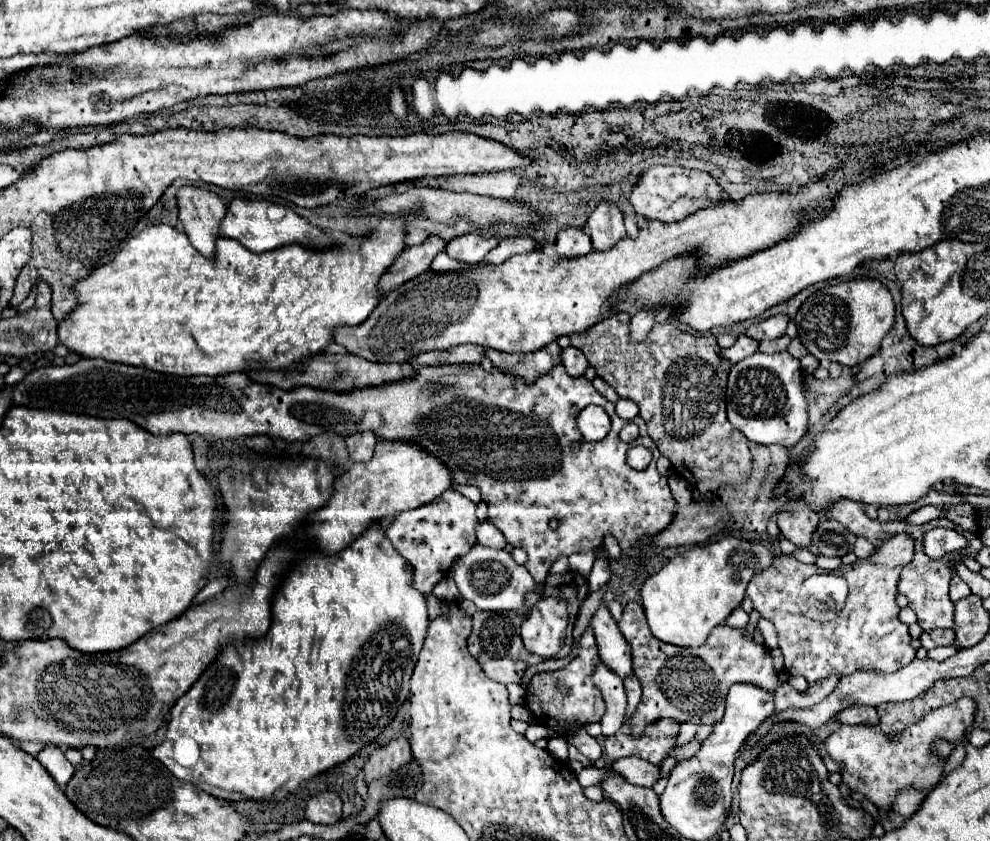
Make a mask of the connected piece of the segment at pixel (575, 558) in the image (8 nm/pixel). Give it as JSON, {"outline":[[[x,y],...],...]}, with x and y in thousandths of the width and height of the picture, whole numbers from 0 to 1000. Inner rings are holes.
{"outline":[[[598,655],[578,659],[578,661],[576,661],[576,675],[578,675],[580,680],[588,683],[590,687],[594,687],[594,684],[598,678],[601,663],[601,658]]]}

